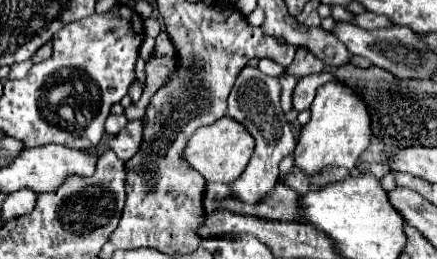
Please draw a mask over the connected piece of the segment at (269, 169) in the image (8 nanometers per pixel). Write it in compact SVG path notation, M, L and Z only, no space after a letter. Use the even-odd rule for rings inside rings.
M244 67L240 75L236 77L236 83L230 91L228 97L228 115L240 123L252 133L256 139L256 149L254 157L250 159L246 171L230 183L230 195L246 205L256 205L260 203L278 183L278 163L294 151L294 135L284 119L284 111L280 107L280 83L278 77L268 77L260 69Z

